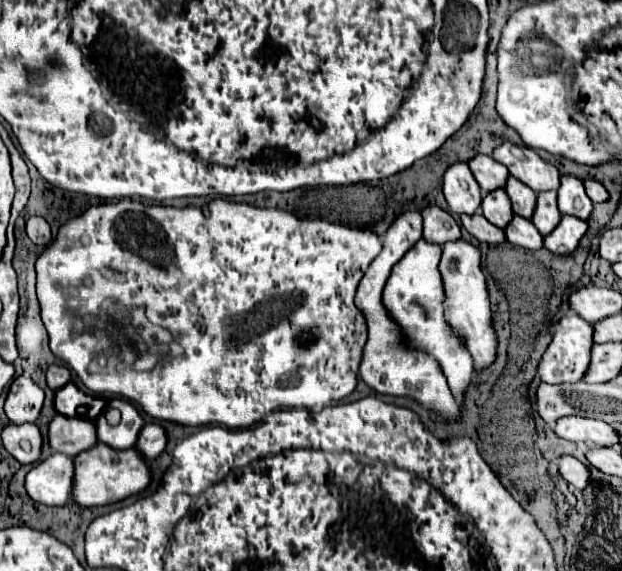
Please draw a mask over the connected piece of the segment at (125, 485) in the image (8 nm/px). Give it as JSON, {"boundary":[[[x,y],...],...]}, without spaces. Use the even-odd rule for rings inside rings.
{"boundary":[[[96,443],[92,449],[74,457],[76,475],[74,475],[74,497],[72,501],[80,505],[110,505],[122,501],[130,495],[144,491],[152,481],[152,471],[148,461],[140,455],[136,447],[126,451],[118,451],[106,447],[104,443]]]}

